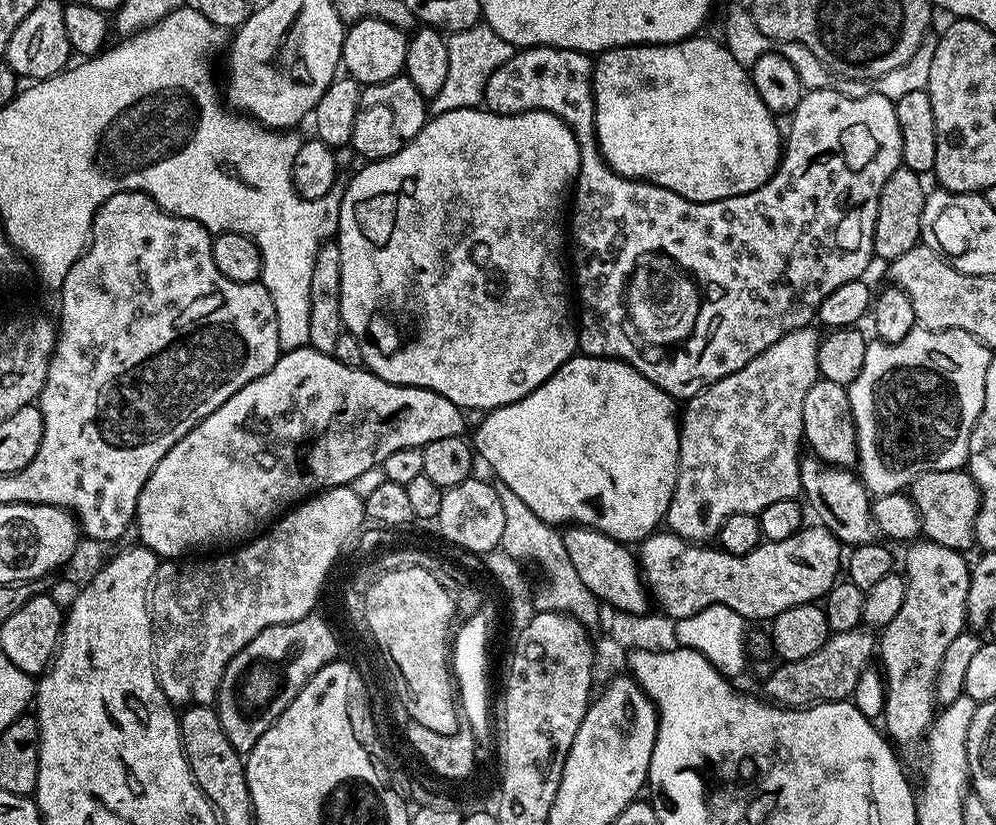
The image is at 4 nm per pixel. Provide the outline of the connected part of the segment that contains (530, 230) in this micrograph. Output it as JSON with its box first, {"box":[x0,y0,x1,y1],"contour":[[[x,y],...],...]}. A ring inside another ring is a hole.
{"box":[334,107,580,410],"contour":[[[483,107],[464,108],[450,110],[441,116],[433,116],[422,126],[422,130],[402,150],[398,150],[393,156],[387,156],[381,160],[374,160],[363,165],[365,168],[345,186],[340,196],[340,226],[334,237],[334,243],[339,246],[342,254],[342,294],[340,305],[342,306],[342,322],[344,331],[354,334],[362,346],[362,358],[368,371],[378,378],[382,378],[391,384],[405,384],[411,388],[425,388],[442,394],[442,398],[450,398],[462,410],[470,407],[480,407],[485,410],[501,408],[507,404],[518,402],[526,394],[530,394],[542,382],[546,382],[558,371],[570,357],[578,352],[578,324],[574,319],[574,304],[568,301],[570,296],[570,276],[564,273],[566,268],[566,205],[570,200],[570,193],[576,183],[576,176],[580,172],[580,147],[576,136],[570,130],[562,118],[558,118],[549,112],[519,112],[518,114],[498,114],[490,112]]]}

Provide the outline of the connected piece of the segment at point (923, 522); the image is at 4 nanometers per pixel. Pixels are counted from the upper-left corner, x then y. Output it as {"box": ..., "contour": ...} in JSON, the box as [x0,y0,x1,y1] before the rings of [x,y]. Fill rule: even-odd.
{"box":[910,468,980,550],"contour":[[[934,468],[923,472],[910,485],[910,495],[920,515],[920,531],[927,539],[947,548],[968,550],[976,538],[976,519],[980,509],[980,491],[964,468]]]}

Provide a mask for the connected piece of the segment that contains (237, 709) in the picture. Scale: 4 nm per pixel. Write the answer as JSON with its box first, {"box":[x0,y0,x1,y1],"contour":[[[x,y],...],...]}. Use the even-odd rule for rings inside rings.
{"box":[214,614,340,754],"contour":[[[319,614],[262,630],[262,634],[230,658],[214,701],[222,730],[226,730],[226,738],[230,738],[230,746],[242,754],[251,752],[258,738],[262,738],[286,706],[294,702],[309,678],[340,655],[340,644],[331,626]]]}

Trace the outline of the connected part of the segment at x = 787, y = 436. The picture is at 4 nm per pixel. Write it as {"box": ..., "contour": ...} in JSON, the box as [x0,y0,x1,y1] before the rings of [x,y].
{"box":[666,326,822,542],"contour":[[[809,326],[787,332],[785,336],[778,338],[778,342],[774,342],[774,346],[762,350],[762,354],[758,354],[750,362],[746,362],[746,366],[742,366],[742,370],[714,382],[709,388],[703,388],[702,391],[683,405],[682,415],[678,420],[680,425],[680,469],[676,471],[676,489],[672,495],[666,517],[667,527],[675,536],[693,542],[708,542],[711,541],[708,540],[711,536],[713,539],[719,533],[722,522],[726,522],[726,518],[730,518],[730,514],[746,514],[747,512],[759,514],[763,508],[770,506],[770,502],[795,500],[801,495],[800,462],[802,451],[800,452],[800,444],[802,448],[802,441],[804,440],[802,402],[806,399],[806,393],[810,391],[810,386],[814,386],[814,382],[820,376],[818,370],[818,346],[822,336],[821,333],[816,333],[814,329],[815,327]]]}

